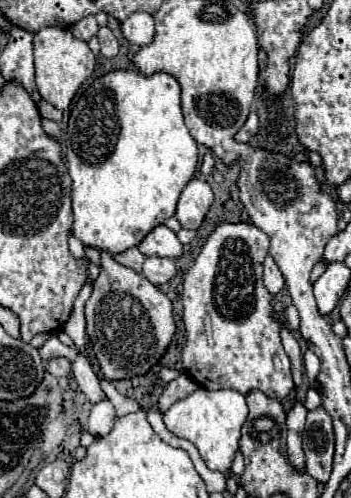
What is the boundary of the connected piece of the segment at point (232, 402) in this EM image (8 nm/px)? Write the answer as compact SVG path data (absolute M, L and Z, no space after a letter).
M199 388L187 398L175 402L167 412L163 412L163 422L167 430L179 438L185 438L193 442L207 464L209 470L219 470L219 472L229 472L231 462L235 458L235 452L239 448L239 436L241 436L241 426L245 424L247 418L247 404L245 396L237 390L205 390Z

